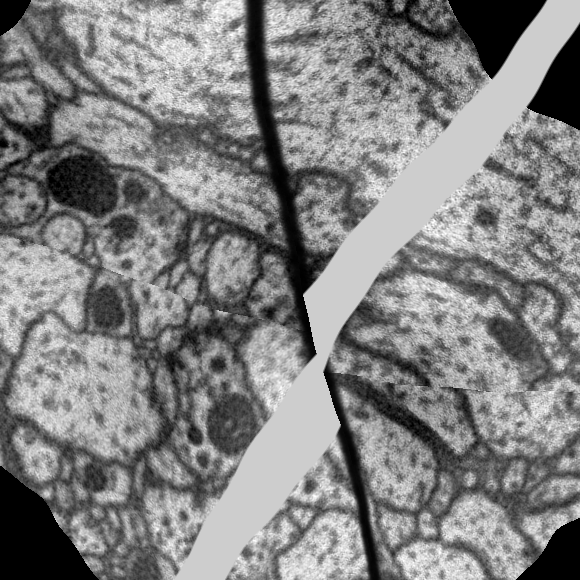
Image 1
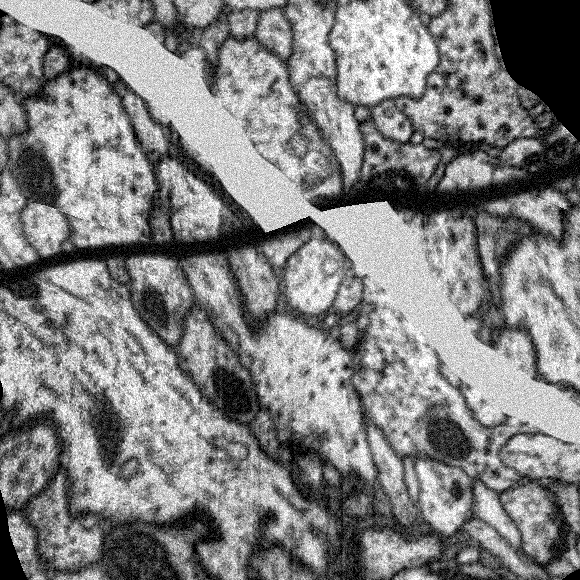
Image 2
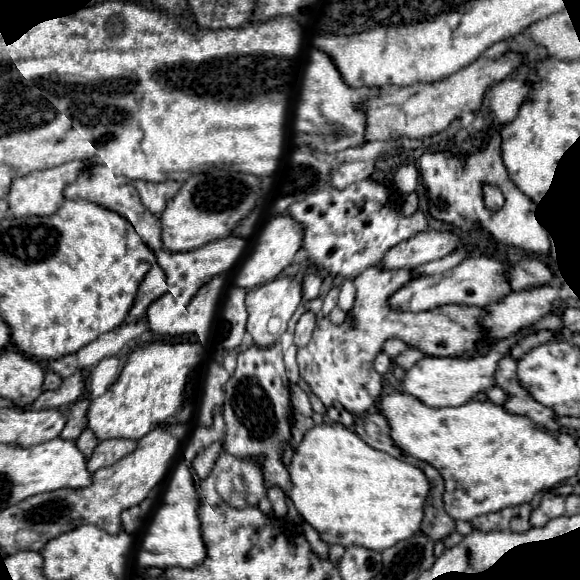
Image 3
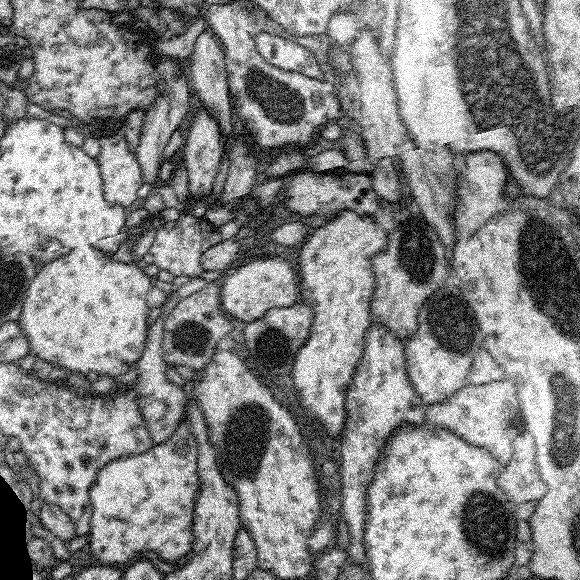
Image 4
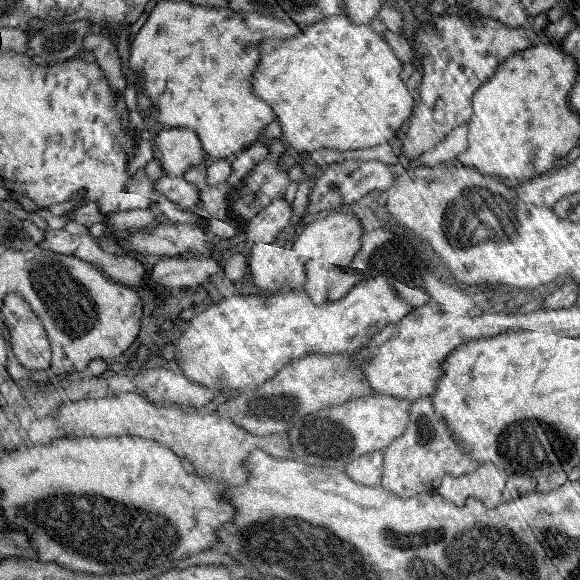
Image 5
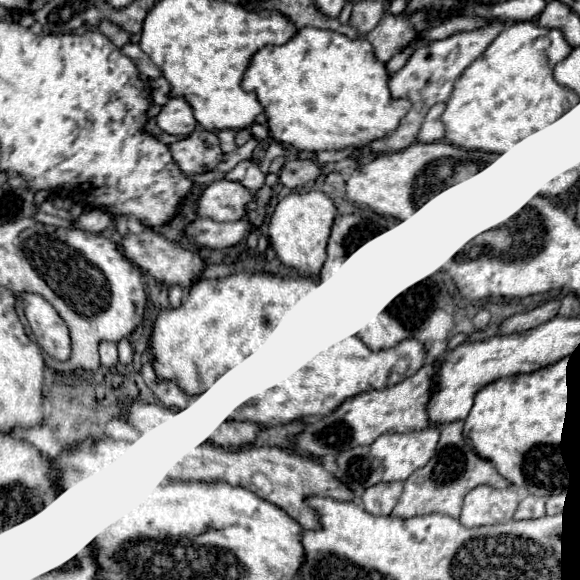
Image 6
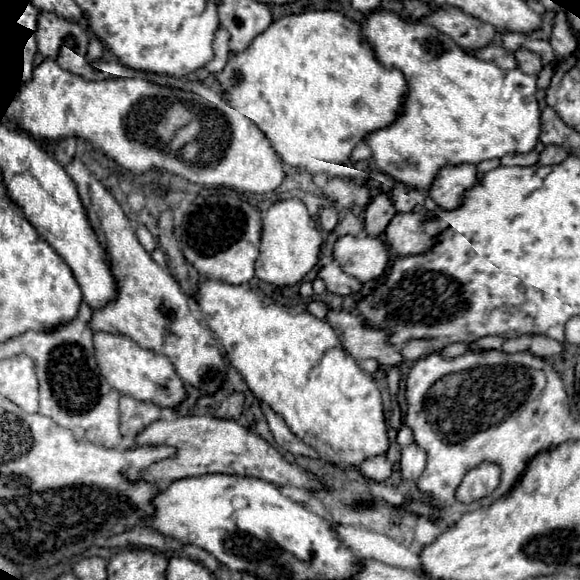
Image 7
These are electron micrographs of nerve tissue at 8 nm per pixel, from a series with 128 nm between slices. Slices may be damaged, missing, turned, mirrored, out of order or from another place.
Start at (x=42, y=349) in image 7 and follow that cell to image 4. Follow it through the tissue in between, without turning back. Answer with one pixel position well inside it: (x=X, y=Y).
(x=486, y=415)

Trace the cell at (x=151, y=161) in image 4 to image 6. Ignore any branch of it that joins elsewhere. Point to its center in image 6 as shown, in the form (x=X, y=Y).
(x=197, y=153)

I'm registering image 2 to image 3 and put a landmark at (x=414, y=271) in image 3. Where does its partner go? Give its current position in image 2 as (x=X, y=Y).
(x=384, y=410)

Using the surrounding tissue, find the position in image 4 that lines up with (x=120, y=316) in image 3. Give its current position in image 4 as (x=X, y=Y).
(x=367, y=487)

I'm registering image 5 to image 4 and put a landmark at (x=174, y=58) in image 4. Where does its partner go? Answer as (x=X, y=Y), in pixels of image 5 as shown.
(x=25, y=202)

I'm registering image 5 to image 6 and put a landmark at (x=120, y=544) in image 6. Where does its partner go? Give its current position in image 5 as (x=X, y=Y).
(x=76, y=506)

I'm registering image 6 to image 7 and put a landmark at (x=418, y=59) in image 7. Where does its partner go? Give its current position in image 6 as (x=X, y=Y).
(x=271, y=29)

